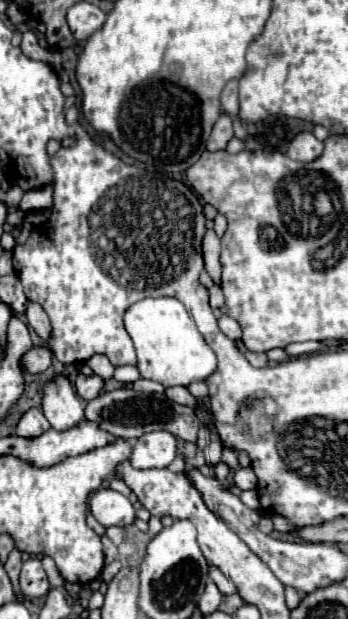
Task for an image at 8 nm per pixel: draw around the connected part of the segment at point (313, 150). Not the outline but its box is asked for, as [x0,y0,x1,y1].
[288,133,324,161]

